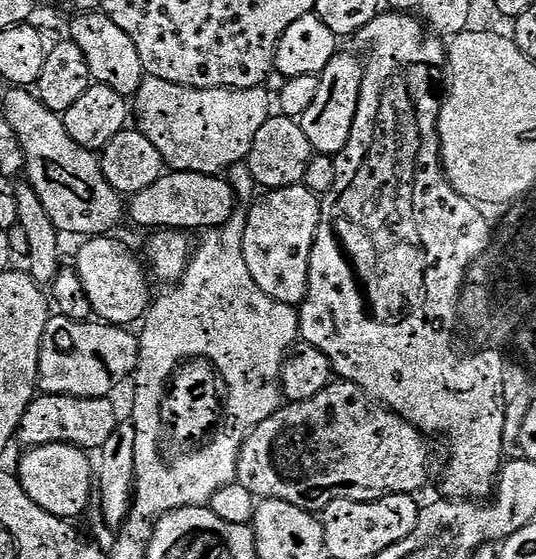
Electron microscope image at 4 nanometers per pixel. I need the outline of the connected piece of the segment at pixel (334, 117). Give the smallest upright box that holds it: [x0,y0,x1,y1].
[301,52,364,155]

